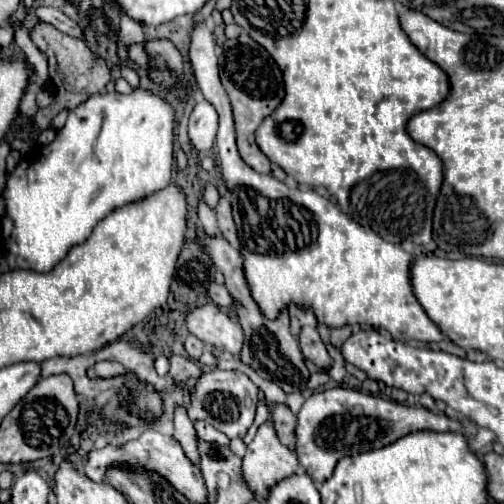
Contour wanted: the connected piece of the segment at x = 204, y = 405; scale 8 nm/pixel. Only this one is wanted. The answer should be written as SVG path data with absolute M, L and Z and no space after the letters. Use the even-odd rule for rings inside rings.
M212 369L206 371L198 381L196 381L196 391L188 397L188 415L192 421L196 419L204 419L210 425L214 425L218 431L222 431L224 435L232 437L244 437L254 421L254 413L256 413L256 397L258 387L248 379L248 375L240 373L240 371L220 371L220 369Z

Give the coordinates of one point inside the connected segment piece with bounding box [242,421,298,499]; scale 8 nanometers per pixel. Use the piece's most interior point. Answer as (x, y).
(267, 461)

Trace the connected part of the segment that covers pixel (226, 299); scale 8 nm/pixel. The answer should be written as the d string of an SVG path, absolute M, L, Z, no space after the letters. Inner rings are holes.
M212 283L212 285L208 287L208 295L210 295L210 299L212 299L216 305L220 305L220 307L232 307L232 303L234 303L232 295L228 293L228 289L226 289L224 285L218 285L218 283Z

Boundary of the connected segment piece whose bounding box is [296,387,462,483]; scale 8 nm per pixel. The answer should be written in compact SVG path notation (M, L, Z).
M336 387L322 393L314 393L306 399L304 407L298 413L296 453L308 475L314 481L324 483L332 475L338 459L366 453L372 449L382 449L398 441L400 437L422 429L462 431L462 425L454 419L448 419L444 413L432 413L424 407L406 407L390 399L364 395L346 387Z

